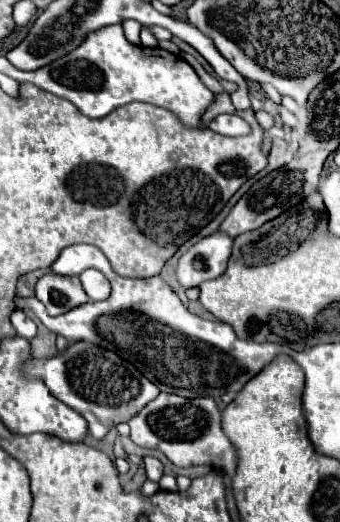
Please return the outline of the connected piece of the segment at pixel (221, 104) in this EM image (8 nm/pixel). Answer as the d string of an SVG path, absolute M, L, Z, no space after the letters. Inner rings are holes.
M221 93L221 95L217 95L215 103L205 111L205 115L203 115L203 123L213 121L213 119L215 119L217 115L221 115L221 113L235 113L235 109L233 109L233 105L231 105L231 99L229 99L229 93Z

